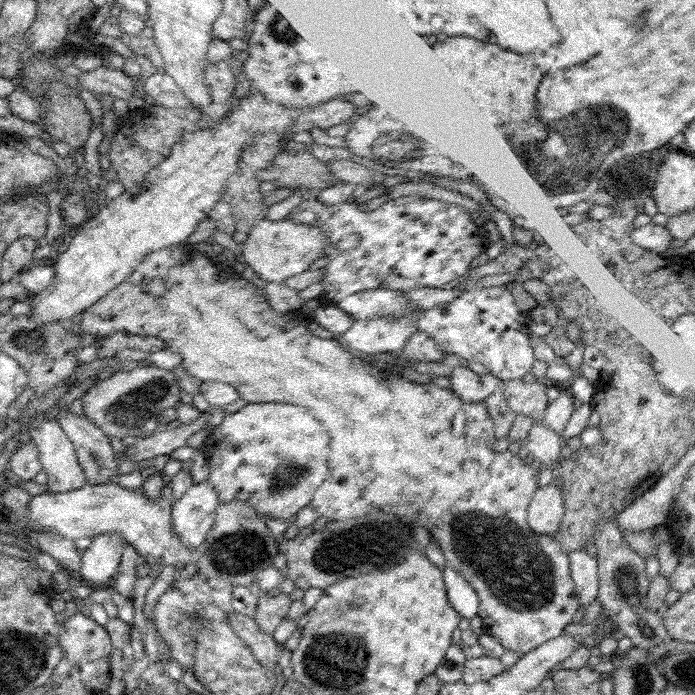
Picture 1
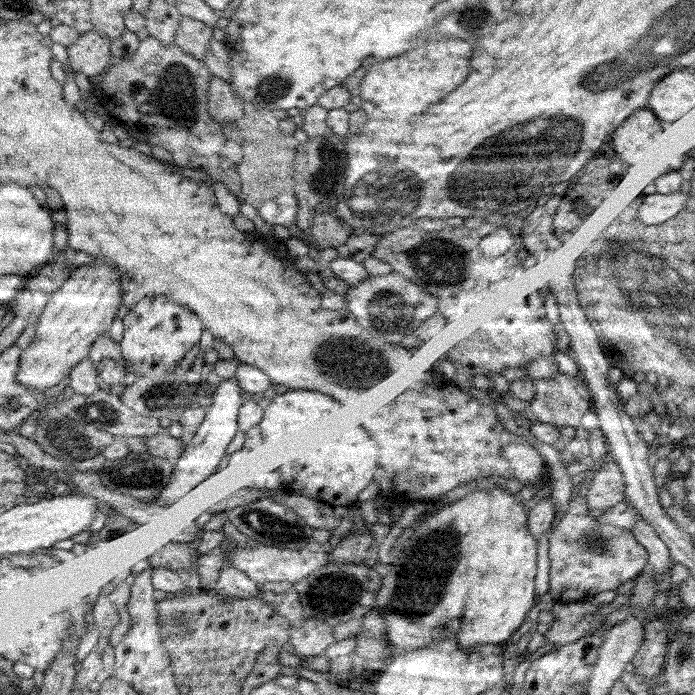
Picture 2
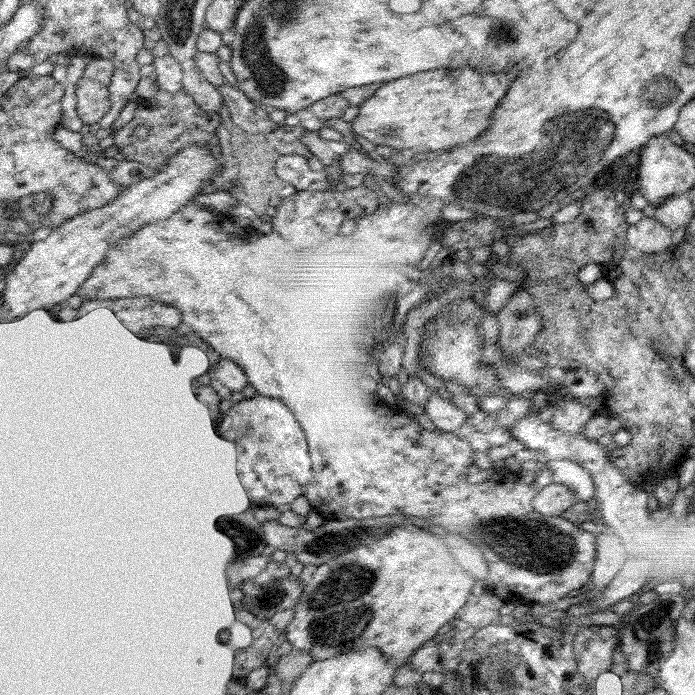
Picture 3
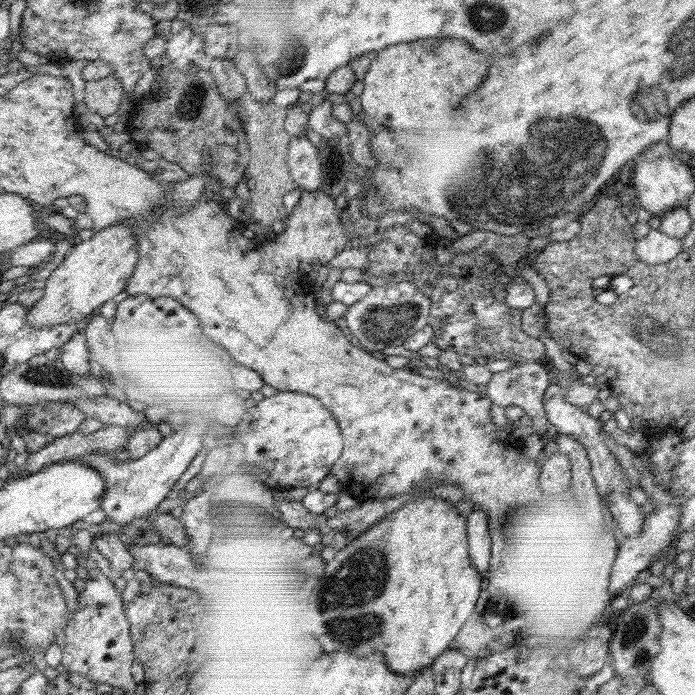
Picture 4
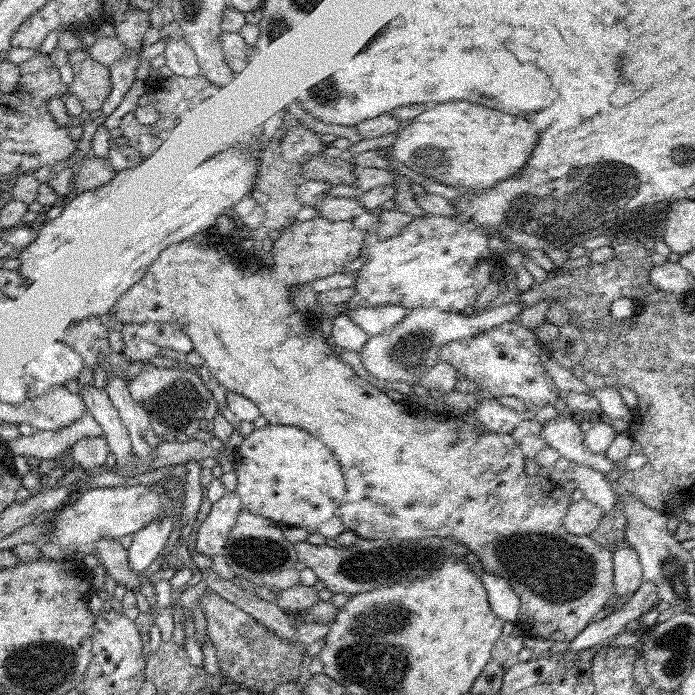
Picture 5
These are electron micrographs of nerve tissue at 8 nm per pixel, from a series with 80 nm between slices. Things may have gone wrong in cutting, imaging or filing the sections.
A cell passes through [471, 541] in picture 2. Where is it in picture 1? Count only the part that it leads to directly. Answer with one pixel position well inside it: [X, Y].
[381, 634]

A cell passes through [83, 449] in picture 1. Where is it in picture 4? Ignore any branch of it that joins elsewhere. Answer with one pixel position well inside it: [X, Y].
[104, 361]

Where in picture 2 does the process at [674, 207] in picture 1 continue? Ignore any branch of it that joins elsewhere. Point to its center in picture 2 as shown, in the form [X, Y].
[641, 138]

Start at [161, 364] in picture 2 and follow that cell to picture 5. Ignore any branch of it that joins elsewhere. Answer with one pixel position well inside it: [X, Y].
[139, 343]

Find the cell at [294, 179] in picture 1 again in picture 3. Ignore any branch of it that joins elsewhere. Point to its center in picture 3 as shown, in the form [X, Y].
[286, 142]

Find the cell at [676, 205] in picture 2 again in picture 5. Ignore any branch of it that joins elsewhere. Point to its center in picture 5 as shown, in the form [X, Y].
[673, 278]

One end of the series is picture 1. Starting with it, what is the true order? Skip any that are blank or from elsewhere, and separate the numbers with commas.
1, 5, 3, 4, 2

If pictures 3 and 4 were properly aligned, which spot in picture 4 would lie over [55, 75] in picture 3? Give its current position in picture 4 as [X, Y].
[56, 81]

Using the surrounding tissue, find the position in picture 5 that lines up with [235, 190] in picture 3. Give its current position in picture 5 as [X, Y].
[248, 213]

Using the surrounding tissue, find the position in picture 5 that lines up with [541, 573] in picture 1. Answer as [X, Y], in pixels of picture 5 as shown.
[582, 570]

